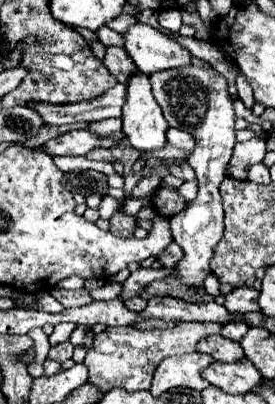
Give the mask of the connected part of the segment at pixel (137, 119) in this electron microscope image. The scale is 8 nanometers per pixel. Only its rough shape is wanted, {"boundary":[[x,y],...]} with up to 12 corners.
{"boundary":[[149,75],[127,83],[123,133],[139,151],[167,143]]}

